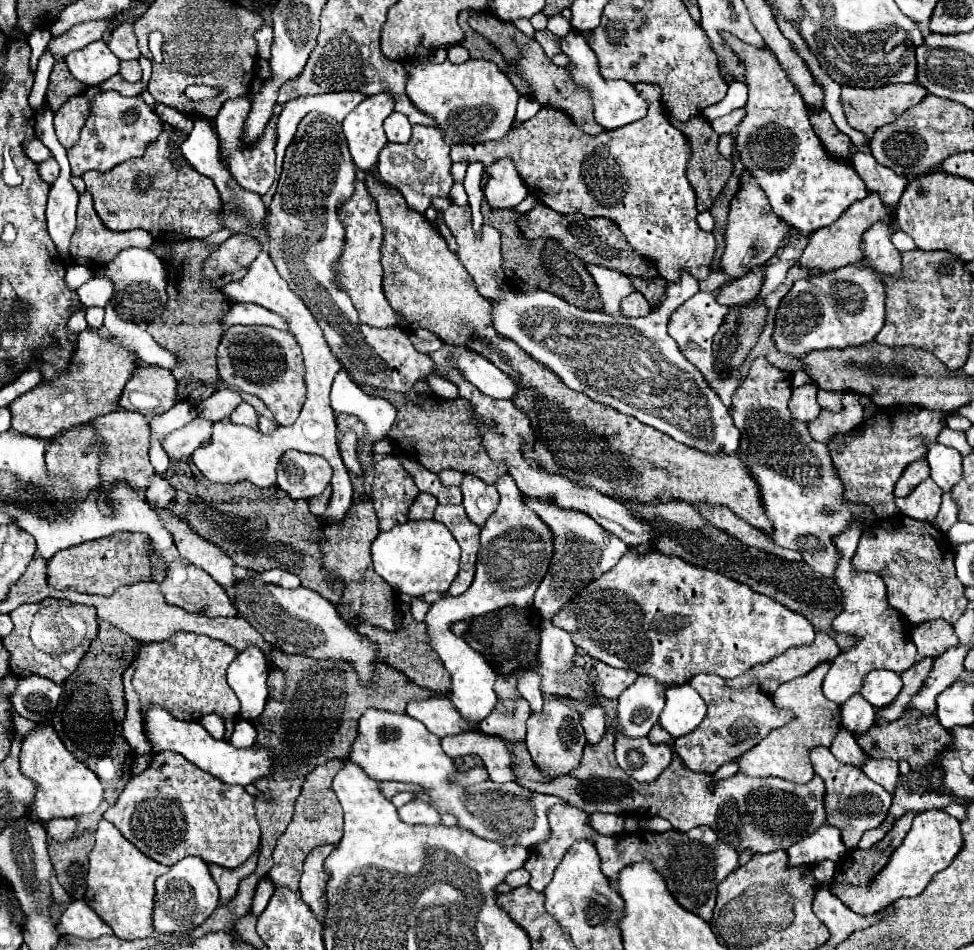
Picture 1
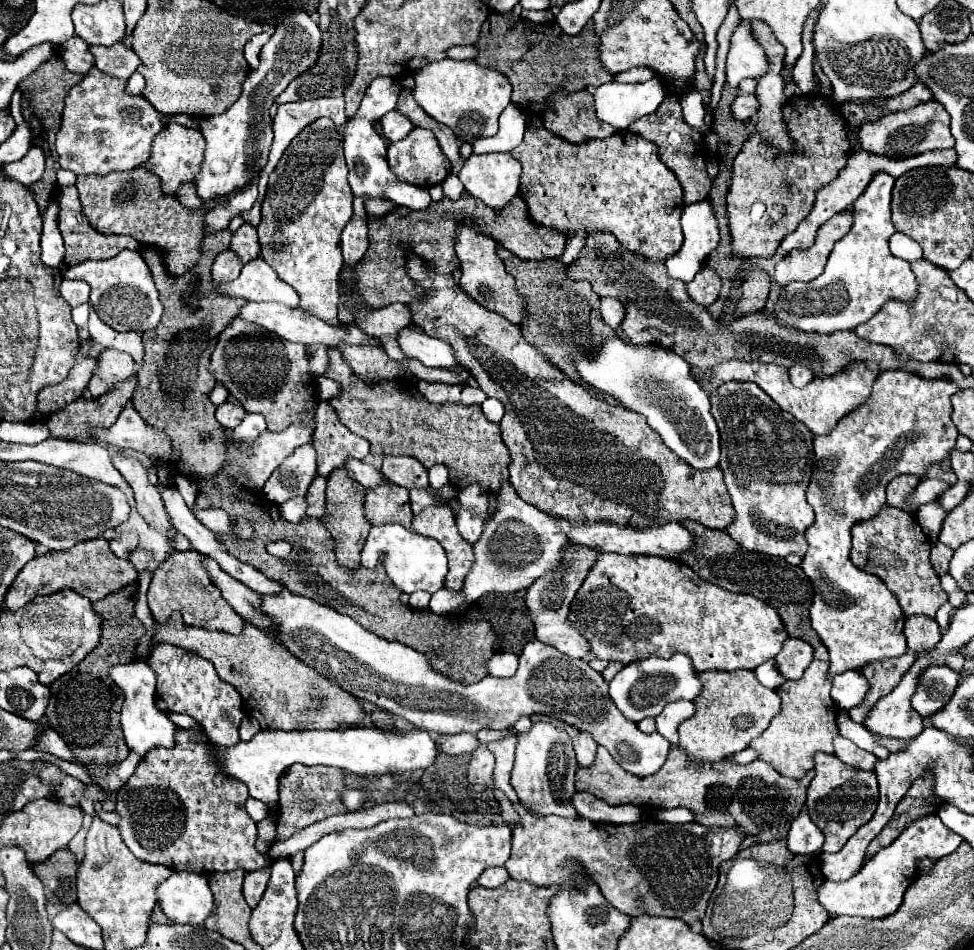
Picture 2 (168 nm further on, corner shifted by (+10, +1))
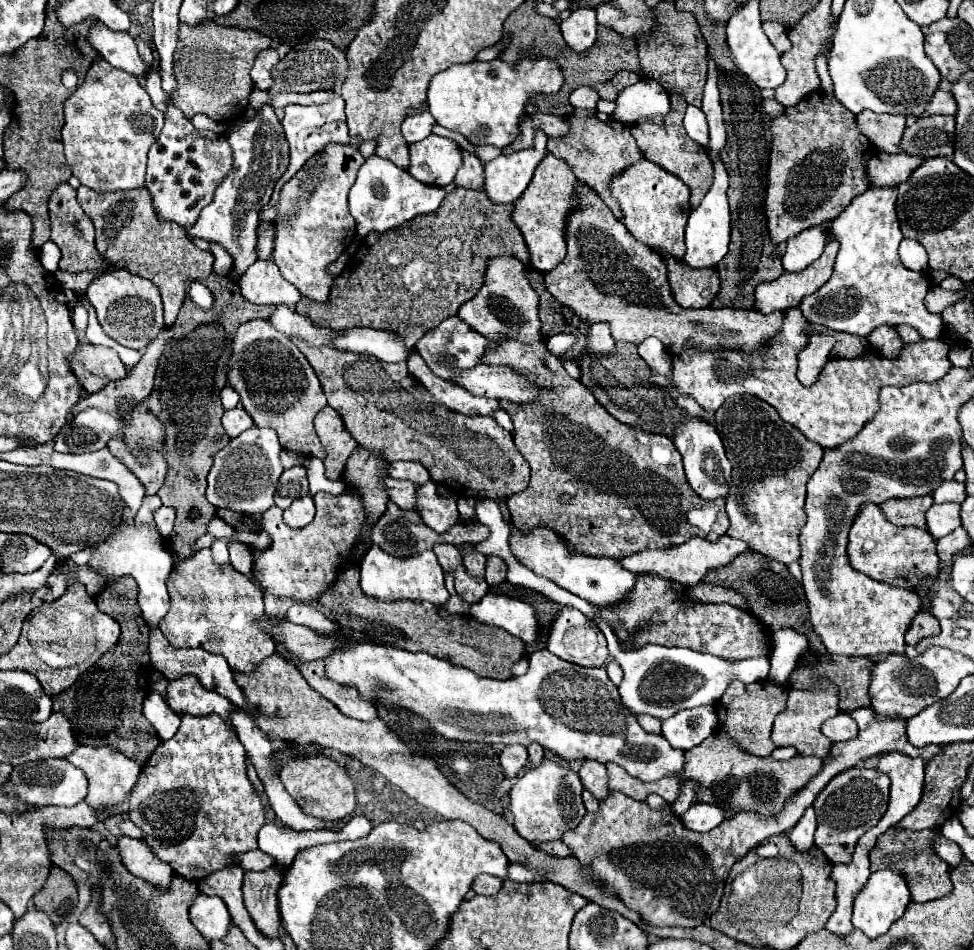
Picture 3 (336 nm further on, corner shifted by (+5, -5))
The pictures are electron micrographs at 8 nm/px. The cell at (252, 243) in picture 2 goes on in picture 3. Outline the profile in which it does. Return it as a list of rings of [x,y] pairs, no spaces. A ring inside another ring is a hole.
[[[262,222],[258,226],[258,244],[256,244],[256,254],[260,260],[268,260],[274,248],[274,224],[272,222]]]

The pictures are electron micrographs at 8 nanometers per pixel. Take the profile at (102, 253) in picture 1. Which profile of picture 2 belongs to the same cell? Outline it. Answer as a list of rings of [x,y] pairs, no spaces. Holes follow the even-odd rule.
[[[61,186],[57,190],[57,202],[59,202],[59,214],[57,214],[57,224],[65,242],[65,264],[67,266],[75,266],[81,264],[83,260],[107,260],[117,256],[121,250],[129,248],[129,250],[139,250],[139,242],[135,242],[131,236],[105,236],[99,234],[85,218],[85,214],[81,212],[81,204],[79,204],[79,194],[75,186]]]

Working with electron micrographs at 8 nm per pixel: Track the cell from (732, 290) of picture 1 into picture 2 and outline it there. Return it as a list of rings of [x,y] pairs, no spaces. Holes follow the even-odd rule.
[[[703,266],[697,276],[685,284],[687,286],[687,294],[693,298],[693,302],[701,304],[701,306],[709,306],[715,302],[719,290],[721,290],[721,280],[717,276],[715,270],[711,270],[709,266]]]

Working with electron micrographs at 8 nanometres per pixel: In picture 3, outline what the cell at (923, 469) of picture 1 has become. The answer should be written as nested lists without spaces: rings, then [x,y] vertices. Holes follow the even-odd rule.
[[[914,496],[914,498],[892,498],[886,500],[880,508],[888,520],[896,526],[918,526],[926,528],[926,510],[932,506],[932,496]]]

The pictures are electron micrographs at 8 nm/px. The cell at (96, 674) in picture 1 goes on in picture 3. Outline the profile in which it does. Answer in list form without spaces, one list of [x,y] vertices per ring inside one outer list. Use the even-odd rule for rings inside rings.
[[[124,576],[124,578],[118,578],[116,582],[108,584],[104,588],[104,592],[96,598],[98,608],[120,624],[120,628],[122,628],[120,640],[116,642],[114,648],[110,648],[106,654],[102,654],[102,658],[90,670],[86,670],[82,676],[78,676],[78,680],[70,688],[60,692],[52,700],[54,700],[54,712],[62,712],[68,718],[68,722],[72,724],[72,732],[74,732],[74,738],[78,744],[94,746],[94,748],[108,746],[108,748],[114,748],[120,752],[122,752],[122,748],[136,748],[136,760],[142,764],[142,746],[144,746],[144,762],[146,762],[150,758],[150,752],[160,744],[160,740],[158,738],[150,740],[148,736],[142,736],[142,728],[150,728],[150,732],[154,732],[154,728],[142,714],[142,702],[148,694],[148,676],[152,674],[152,668],[150,668],[150,656],[148,656],[150,628],[142,620],[142,612],[138,608],[136,594],[138,594],[138,588],[134,584],[134,578]]]

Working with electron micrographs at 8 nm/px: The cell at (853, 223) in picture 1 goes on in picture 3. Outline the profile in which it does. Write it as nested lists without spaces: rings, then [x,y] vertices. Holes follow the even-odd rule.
[[[830,240],[822,256],[814,264],[810,264],[804,272],[786,272],[770,284],[758,284],[756,310],[770,314],[774,310],[796,308],[802,296],[814,294],[832,276],[832,266],[838,248],[840,248],[838,242]]]

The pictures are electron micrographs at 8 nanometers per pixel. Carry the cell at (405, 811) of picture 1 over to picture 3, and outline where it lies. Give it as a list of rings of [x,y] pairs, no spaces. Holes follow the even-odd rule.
[[[262,850],[242,854],[242,856],[238,856],[238,862],[244,870],[268,870],[268,868],[276,866],[276,860]]]

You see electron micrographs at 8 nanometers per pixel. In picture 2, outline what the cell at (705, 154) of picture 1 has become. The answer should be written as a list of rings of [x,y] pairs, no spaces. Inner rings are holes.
[[[669,94],[665,98],[665,102],[657,108],[657,112],[653,112],[649,116],[643,116],[637,122],[633,122],[633,126],[629,126],[629,132],[635,132],[635,134],[643,136],[645,140],[657,144],[659,158],[677,176],[679,184],[683,186],[683,202],[685,204],[703,200],[709,194],[711,180],[705,174],[705,152],[703,152],[705,146],[703,146],[703,136],[695,134],[695,130],[683,120],[677,96]]]

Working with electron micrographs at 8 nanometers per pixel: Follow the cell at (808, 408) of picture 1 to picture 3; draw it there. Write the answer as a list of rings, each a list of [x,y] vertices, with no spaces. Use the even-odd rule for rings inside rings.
[[[814,334],[808,340],[808,346],[798,354],[798,380],[802,382],[802,386],[812,386],[818,378],[818,374],[822,372],[822,368],[826,366],[828,358],[830,358],[830,350],[834,346],[834,338],[826,336],[826,334]]]

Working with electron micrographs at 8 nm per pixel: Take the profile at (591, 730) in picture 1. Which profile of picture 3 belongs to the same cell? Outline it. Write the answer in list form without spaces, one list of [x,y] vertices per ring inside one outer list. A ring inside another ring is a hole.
[[[584,760],[582,768],[580,768],[580,780],[586,786],[586,790],[590,790],[598,800],[604,800],[608,796],[608,776],[606,776],[606,766],[598,760]]]

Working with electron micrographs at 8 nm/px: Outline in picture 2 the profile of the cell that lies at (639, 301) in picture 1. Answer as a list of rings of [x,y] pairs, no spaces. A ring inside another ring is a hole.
[[[603,298],[601,300],[601,318],[611,328],[619,328],[623,316],[625,316],[625,308],[621,306],[621,302],[617,302],[615,298]]]

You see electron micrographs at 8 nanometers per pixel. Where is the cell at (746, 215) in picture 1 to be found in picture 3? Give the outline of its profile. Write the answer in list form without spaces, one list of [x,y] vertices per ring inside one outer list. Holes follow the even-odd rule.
[[[820,90],[808,94],[800,100],[800,104],[786,108],[782,116],[774,118],[770,124],[772,130],[772,150],[768,158],[768,172],[766,172],[766,222],[768,222],[768,234],[774,246],[790,240],[792,236],[800,234],[802,230],[824,224],[834,220],[852,200],[854,196],[860,196],[868,188],[866,180],[866,160],[876,154],[874,144],[862,132],[856,128],[856,116],[842,108],[834,96],[828,96]]]

